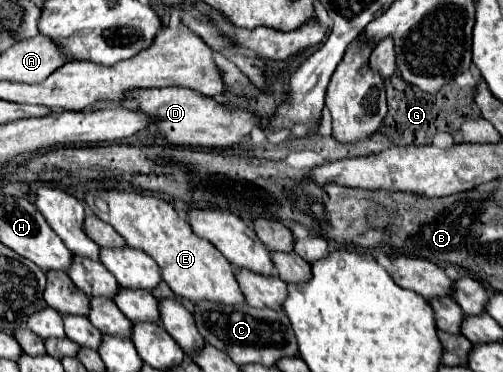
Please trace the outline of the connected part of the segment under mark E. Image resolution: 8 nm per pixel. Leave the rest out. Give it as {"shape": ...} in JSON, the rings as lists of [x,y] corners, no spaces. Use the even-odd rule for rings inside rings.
{"shape":[[[117,190],[87,194],[85,200],[93,208],[95,216],[111,224],[125,238],[127,246],[143,250],[159,264],[163,280],[169,284],[177,298],[191,300],[193,304],[201,300],[225,306],[245,304],[245,296],[235,280],[235,272],[229,260],[223,258],[209,240],[199,238],[165,200]]]}

